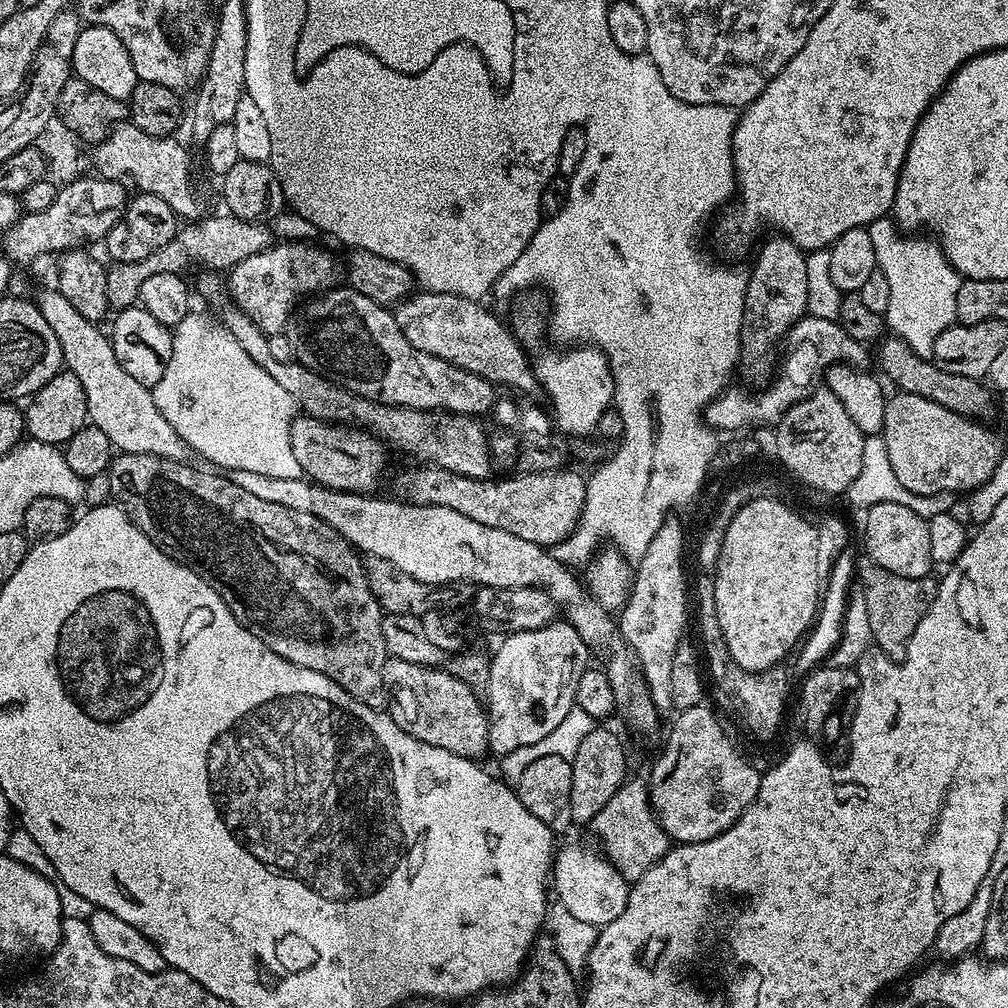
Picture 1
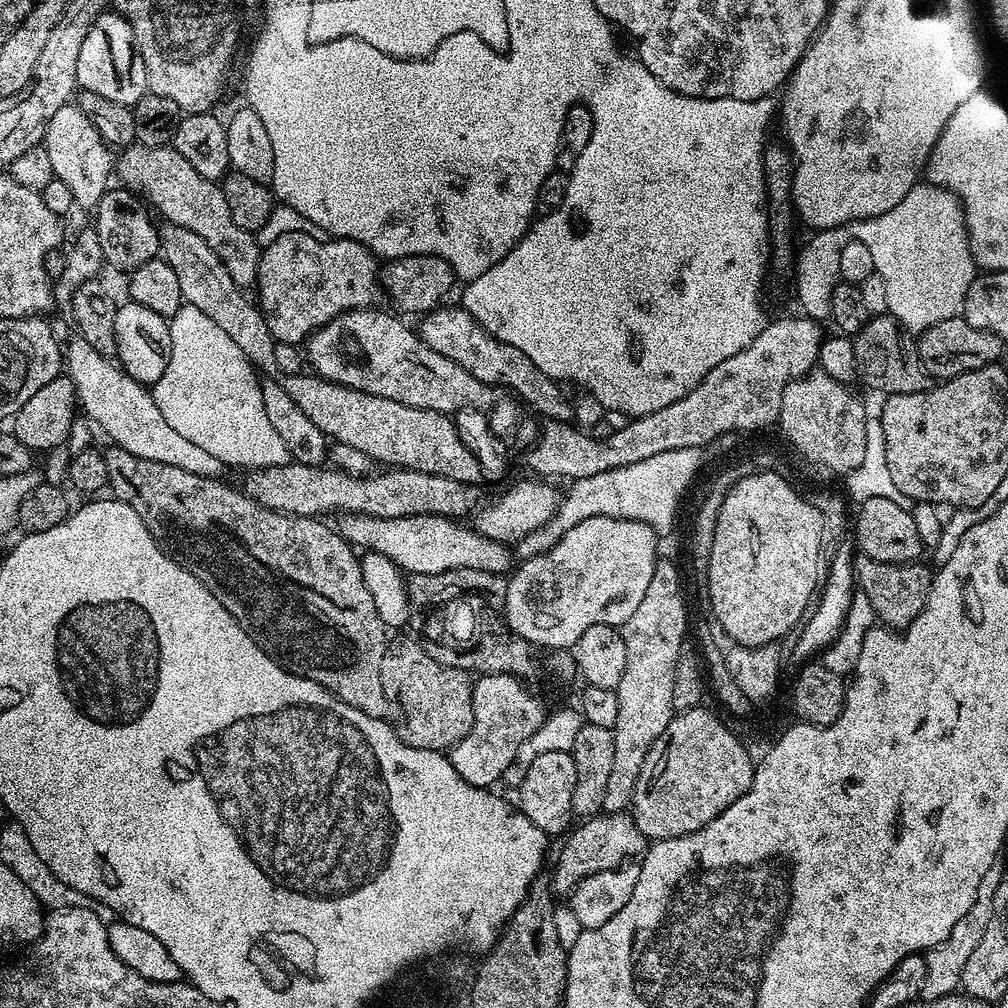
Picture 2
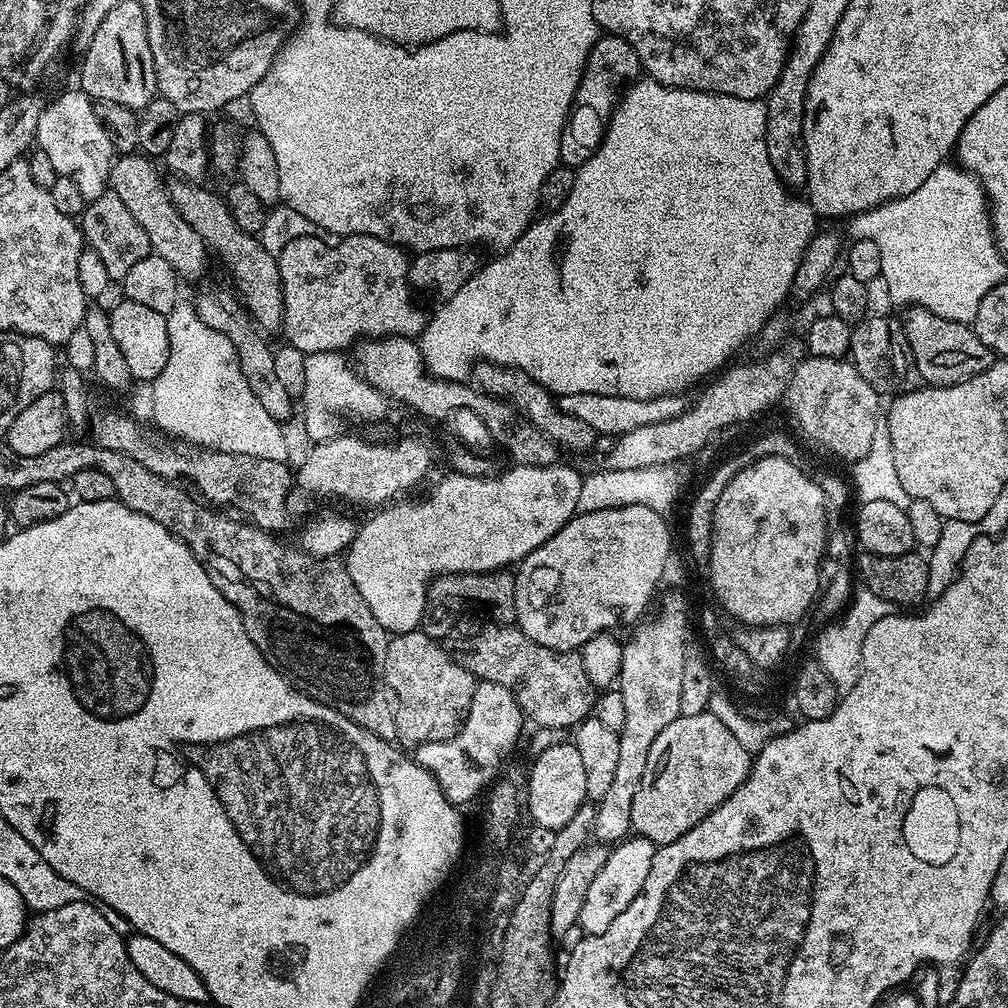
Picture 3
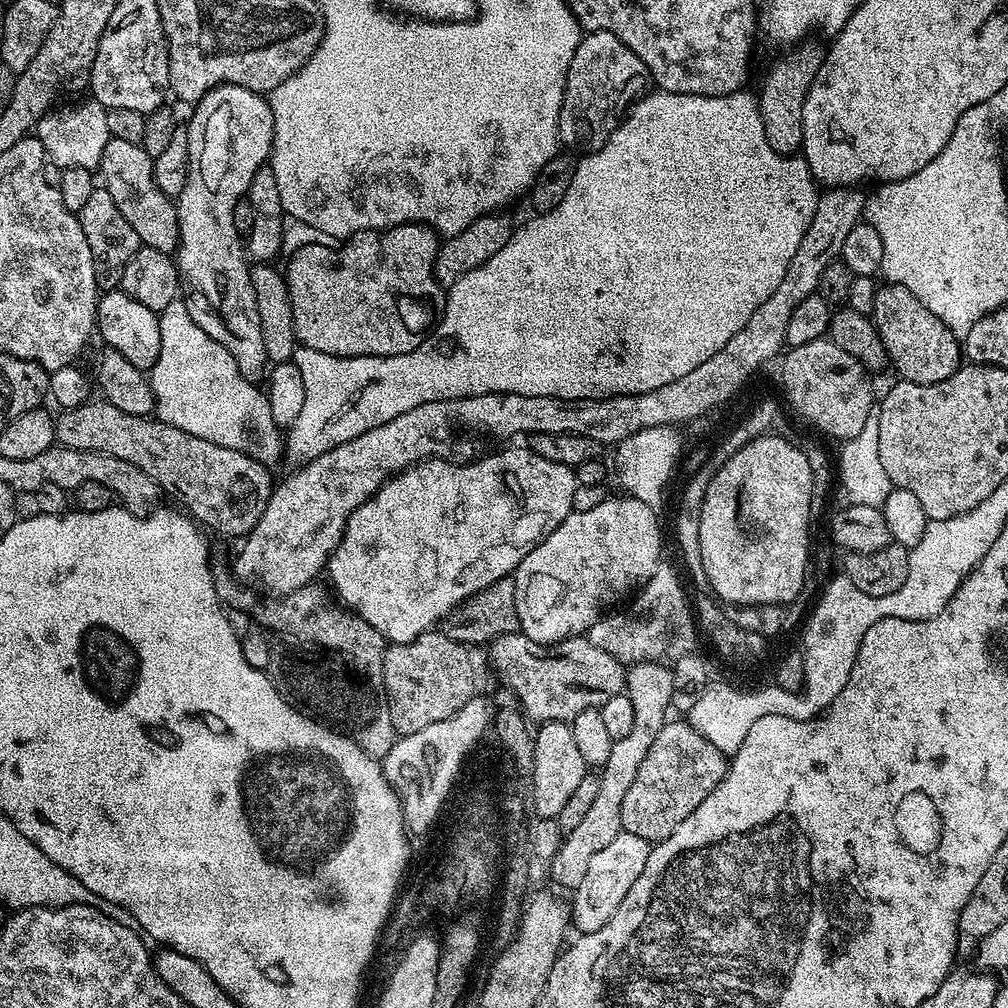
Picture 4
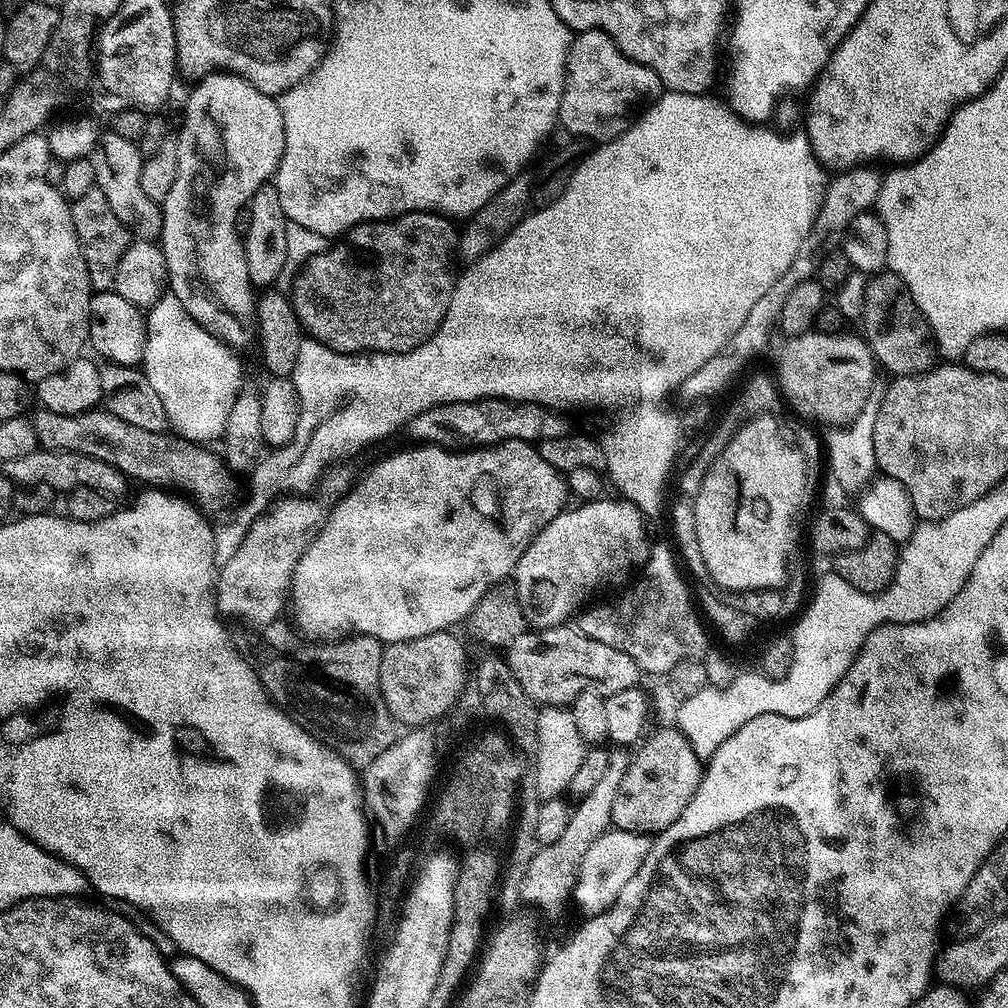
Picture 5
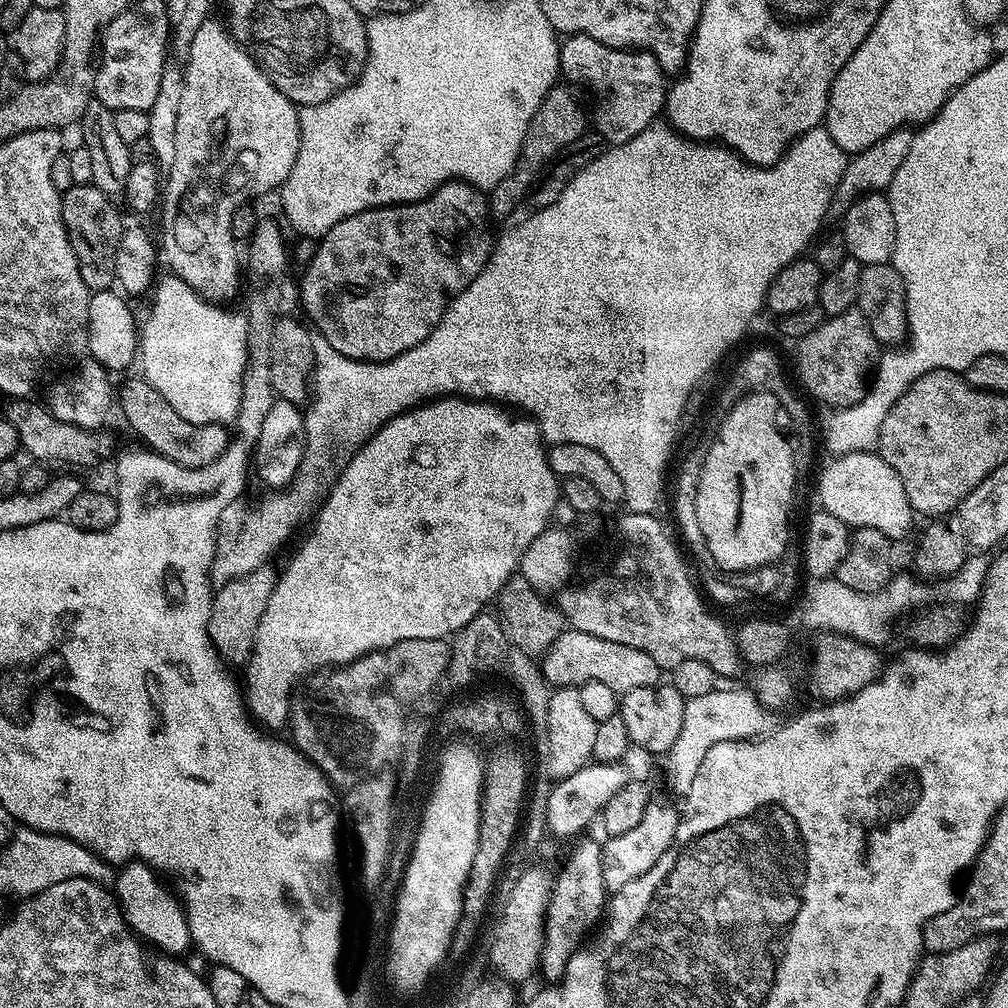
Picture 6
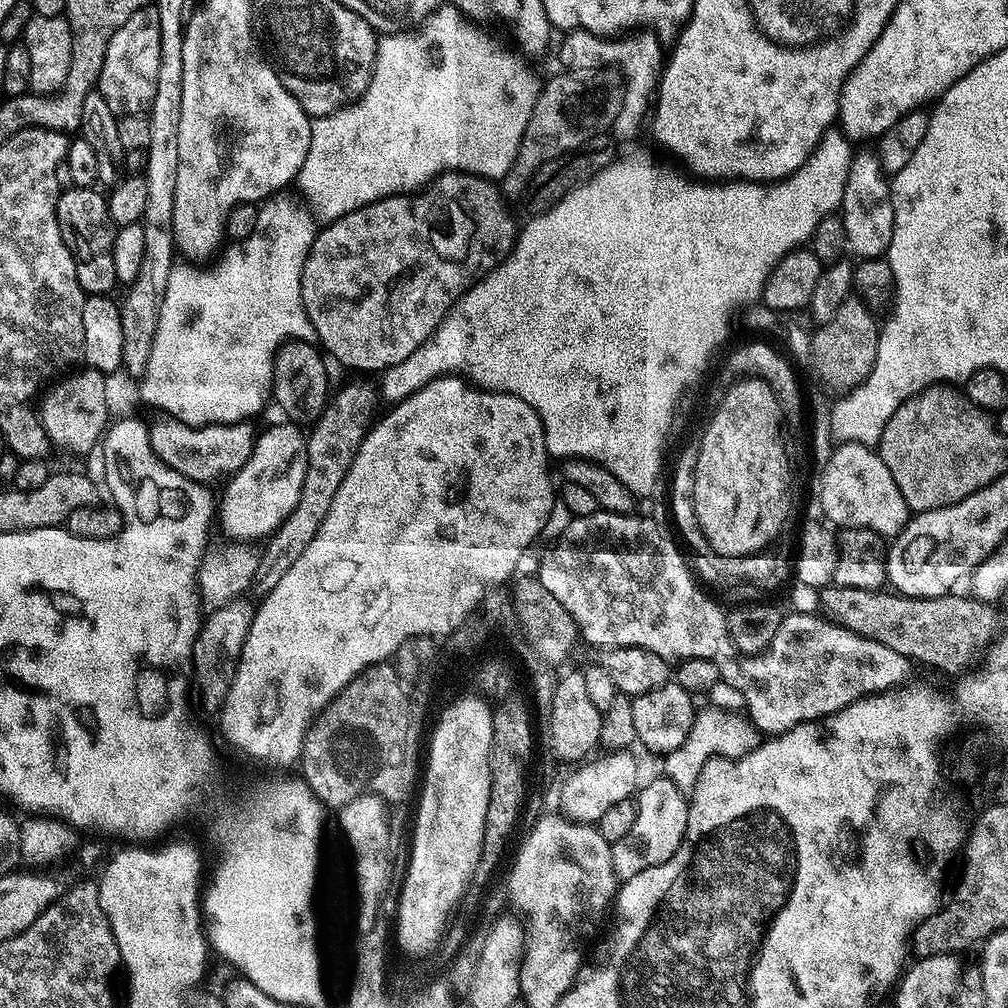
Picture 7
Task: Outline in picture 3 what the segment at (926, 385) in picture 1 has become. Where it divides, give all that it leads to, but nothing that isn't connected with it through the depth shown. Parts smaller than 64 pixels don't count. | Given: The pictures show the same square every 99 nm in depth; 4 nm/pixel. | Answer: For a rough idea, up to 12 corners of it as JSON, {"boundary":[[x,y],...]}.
{"boundary":[[869,315],[852,328],[850,362],[873,393],[917,387],[901,327]]}

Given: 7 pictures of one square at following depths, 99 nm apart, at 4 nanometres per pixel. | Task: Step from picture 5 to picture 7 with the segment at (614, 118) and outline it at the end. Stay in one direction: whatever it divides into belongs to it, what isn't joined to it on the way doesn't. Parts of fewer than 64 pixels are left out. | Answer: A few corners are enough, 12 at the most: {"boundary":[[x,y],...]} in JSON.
{"boundary":[[582,27],[563,33],[565,69],[617,66],[623,142],[645,121],[662,71],[651,30],[619,38]]}

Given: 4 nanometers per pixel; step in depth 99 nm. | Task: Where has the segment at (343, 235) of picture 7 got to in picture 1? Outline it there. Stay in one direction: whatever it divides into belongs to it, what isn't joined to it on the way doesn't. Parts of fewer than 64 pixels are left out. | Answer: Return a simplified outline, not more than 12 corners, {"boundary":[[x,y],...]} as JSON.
{"boundary":[[285,239],[234,265],[231,303],[268,336],[341,283],[341,261]]}

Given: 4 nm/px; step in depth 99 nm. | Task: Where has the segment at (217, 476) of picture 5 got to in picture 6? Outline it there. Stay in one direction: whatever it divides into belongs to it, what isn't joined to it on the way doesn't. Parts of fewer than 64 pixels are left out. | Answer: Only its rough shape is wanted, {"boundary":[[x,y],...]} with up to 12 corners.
{"boundary":[[16,398],[6,419],[36,462],[88,468],[112,436],[54,418]]}

